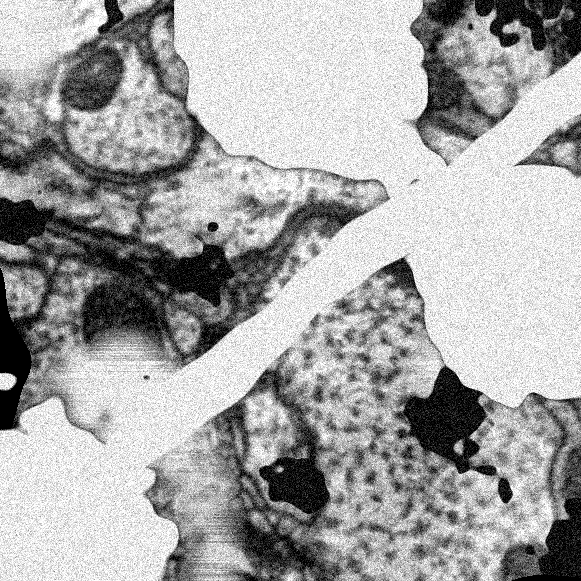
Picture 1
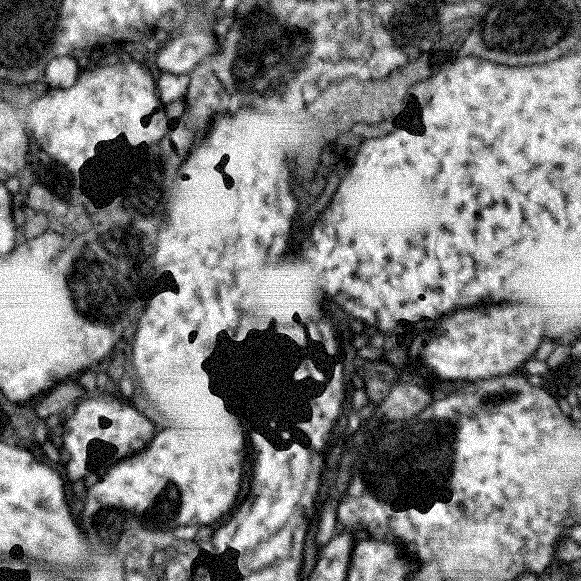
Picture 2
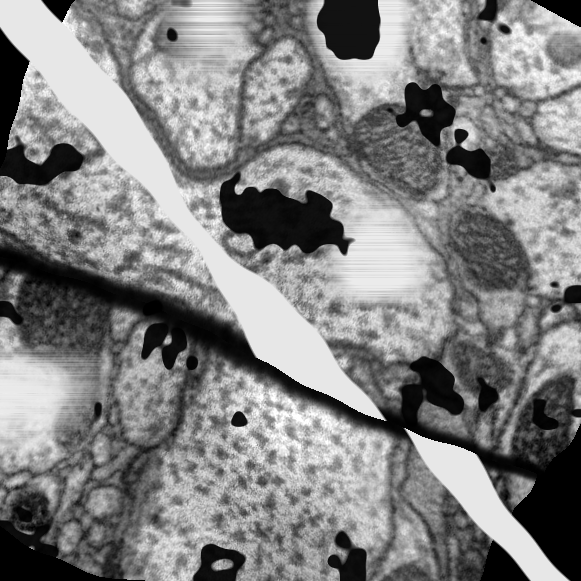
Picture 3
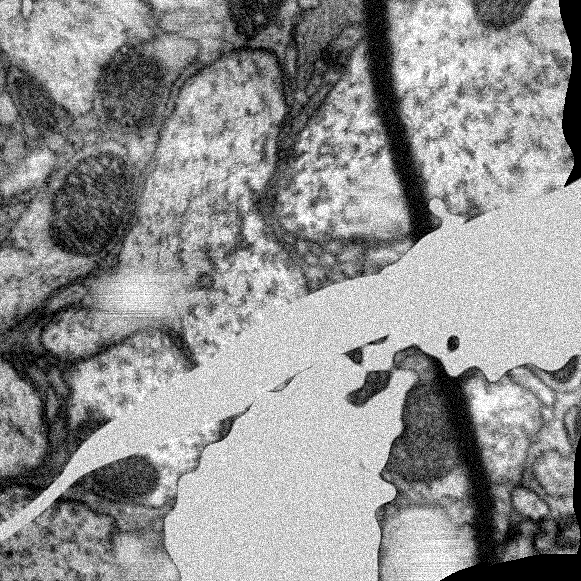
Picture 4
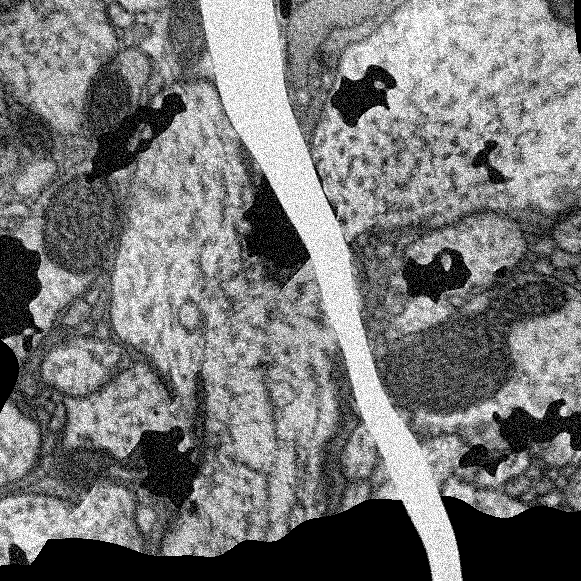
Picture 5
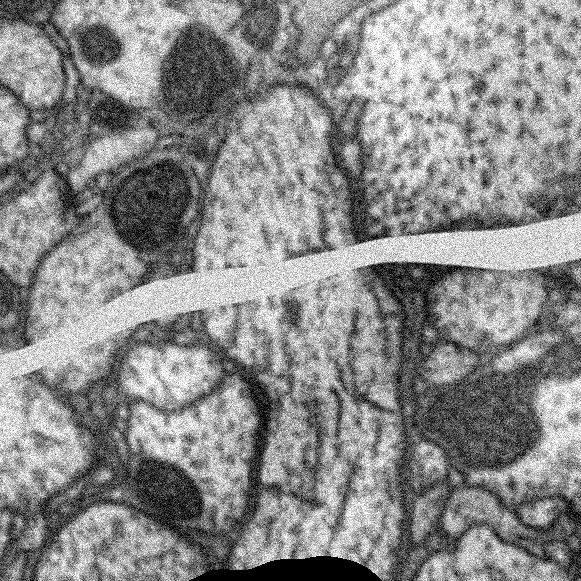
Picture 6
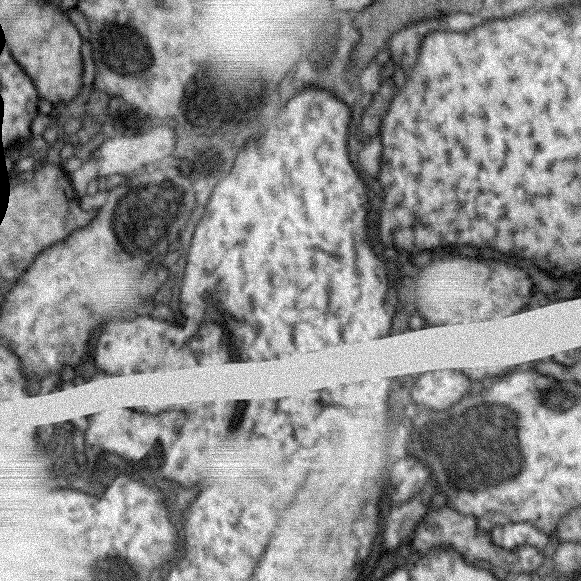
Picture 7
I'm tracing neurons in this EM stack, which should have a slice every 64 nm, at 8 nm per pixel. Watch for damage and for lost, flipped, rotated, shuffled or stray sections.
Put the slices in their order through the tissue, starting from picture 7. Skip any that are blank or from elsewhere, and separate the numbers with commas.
7, 6, 3, 5, 4, 2, 1

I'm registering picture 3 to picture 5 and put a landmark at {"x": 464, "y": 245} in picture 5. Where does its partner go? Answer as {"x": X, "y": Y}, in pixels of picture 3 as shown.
{"x": 157, "y": 390}

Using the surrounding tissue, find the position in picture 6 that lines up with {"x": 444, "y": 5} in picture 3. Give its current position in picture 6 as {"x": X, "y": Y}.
{"x": 0, "y": 238}

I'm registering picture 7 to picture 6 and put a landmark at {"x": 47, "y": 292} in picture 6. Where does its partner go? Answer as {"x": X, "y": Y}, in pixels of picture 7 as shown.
{"x": 35, "y": 287}

